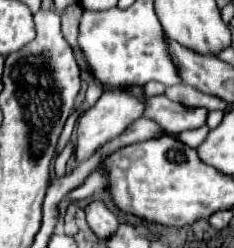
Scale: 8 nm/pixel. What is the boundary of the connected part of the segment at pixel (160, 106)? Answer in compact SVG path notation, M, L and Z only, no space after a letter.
M154 96L150 98L150 110L146 110L146 118L152 118L158 122L166 134L180 134L184 130L194 130L206 124L206 110L202 108L186 108L180 106L166 96Z

